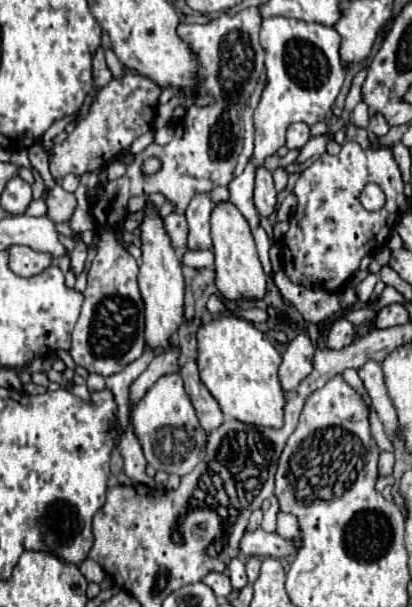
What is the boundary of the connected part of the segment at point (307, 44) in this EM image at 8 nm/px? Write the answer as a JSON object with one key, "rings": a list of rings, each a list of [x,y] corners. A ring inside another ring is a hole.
{"rings":[[[272,16],[272,18],[262,20],[260,44],[266,52],[268,84],[262,92],[262,100],[258,108],[254,110],[254,128],[256,128],[254,154],[248,160],[244,172],[228,184],[228,192],[230,192],[230,202],[238,206],[238,210],[244,214],[244,218],[248,220],[252,228],[264,272],[272,274],[270,260],[268,260],[270,240],[266,232],[260,228],[260,216],[252,202],[256,168],[262,166],[268,156],[276,154],[276,150],[286,144],[286,128],[292,122],[306,122],[308,126],[314,126],[316,122],[324,120],[324,116],[332,108],[342,88],[342,82],[346,78],[346,68],[342,68],[340,56],[338,56],[340,36],[338,32],[334,32],[334,28],[324,26],[324,24],[314,24],[314,22],[304,22],[304,20],[294,20],[294,18],[284,18],[284,16]]]}

